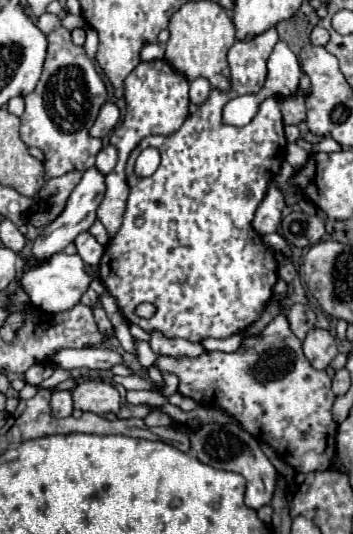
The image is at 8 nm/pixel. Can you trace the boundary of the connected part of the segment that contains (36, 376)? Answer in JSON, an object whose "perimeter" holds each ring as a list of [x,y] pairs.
{"perimeter":[[[34,363],[34,365],[24,373],[24,377],[26,377],[26,383],[30,383],[30,385],[40,385],[44,379],[48,379],[48,377],[52,375],[52,371],[54,371],[54,367],[52,367],[50,363]]]}

